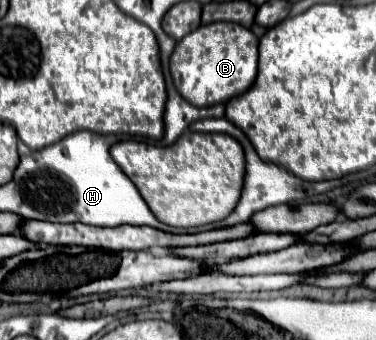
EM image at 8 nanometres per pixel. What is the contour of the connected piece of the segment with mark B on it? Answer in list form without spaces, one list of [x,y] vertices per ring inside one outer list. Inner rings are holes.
[[[208,23],[182,41],[170,57],[170,73],[180,95],[196,107],[208,107],[232,99],[250,89],[258,73],[258,37],[238,23]]]

